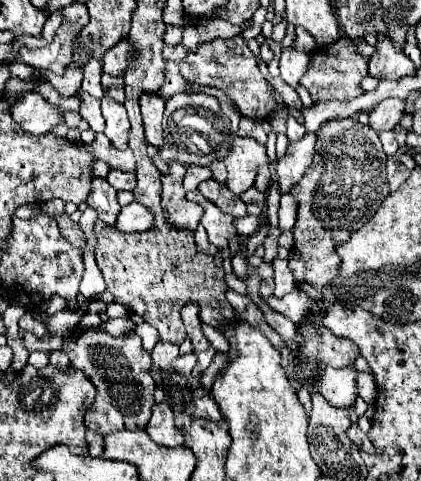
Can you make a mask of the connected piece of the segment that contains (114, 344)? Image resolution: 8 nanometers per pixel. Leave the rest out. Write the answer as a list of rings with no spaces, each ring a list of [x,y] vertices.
[[[81,328],[81,334],[71,334],[65,340],[63,352],[69,356],[73,368],[85,372],[97,388],[95,402],[85,414],[85,426],[101,436],[119,430],[143,430],[151,416],[155,382],[149,370],[149,352],[143,350],[141,338],[135,332],[125,336],[111,336],[101,328]]]

